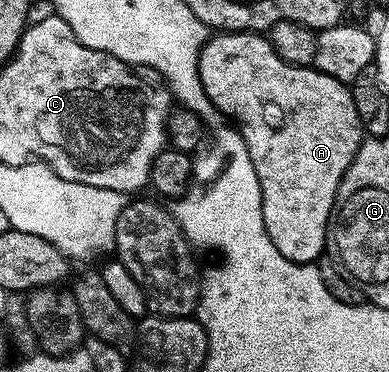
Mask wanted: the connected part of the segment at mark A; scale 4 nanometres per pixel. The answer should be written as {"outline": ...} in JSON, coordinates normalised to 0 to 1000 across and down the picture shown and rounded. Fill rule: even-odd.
{"outline":[[[568,83],[555,94],[540,97],[514,142],[506,145],[506,177],[512,180],[517,234],[527,253],[537,258],[537,274],[558,290],[560,306],[576,309],[576,304],[599,301],[602,320],[596,317],[596,323],[604,328],[622,374],[635,384],[635,406],[645,417],[645,438],[656,449],[656,470],[666,470],[671,543],[676,546],[676,599],[697,653],[707,653],[707,664],[740,702],[756,702],[763,712],[789,712],[812,704],[838,677],[835,634],[846,608],[851,556],[861,546],[861,524],[871,513],[871,492],[882,481],[892,449],[913,427],[918,401],[928,392],[933,376],[933,339],[923,309],[913,298],[913,277],[907,274],[900,231],[851,202],[823,196],[810,180],[740,175],[704,137],[702,118],[692,113],[689,97],[674,94],[661,83]]]}

